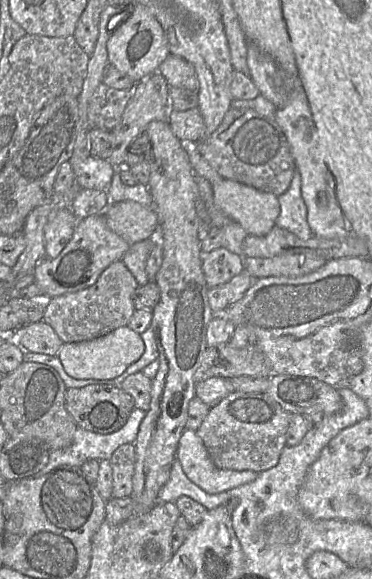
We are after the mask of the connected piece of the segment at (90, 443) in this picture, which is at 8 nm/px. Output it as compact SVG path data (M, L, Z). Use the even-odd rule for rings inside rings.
M135 407L121 429L105 435L77 427L72 443L66 448L52 451L49 462L40 472L49 474L63 465L81 469L83 463L90 459L110 460L119 446L135 443L145 415L146 412Z

